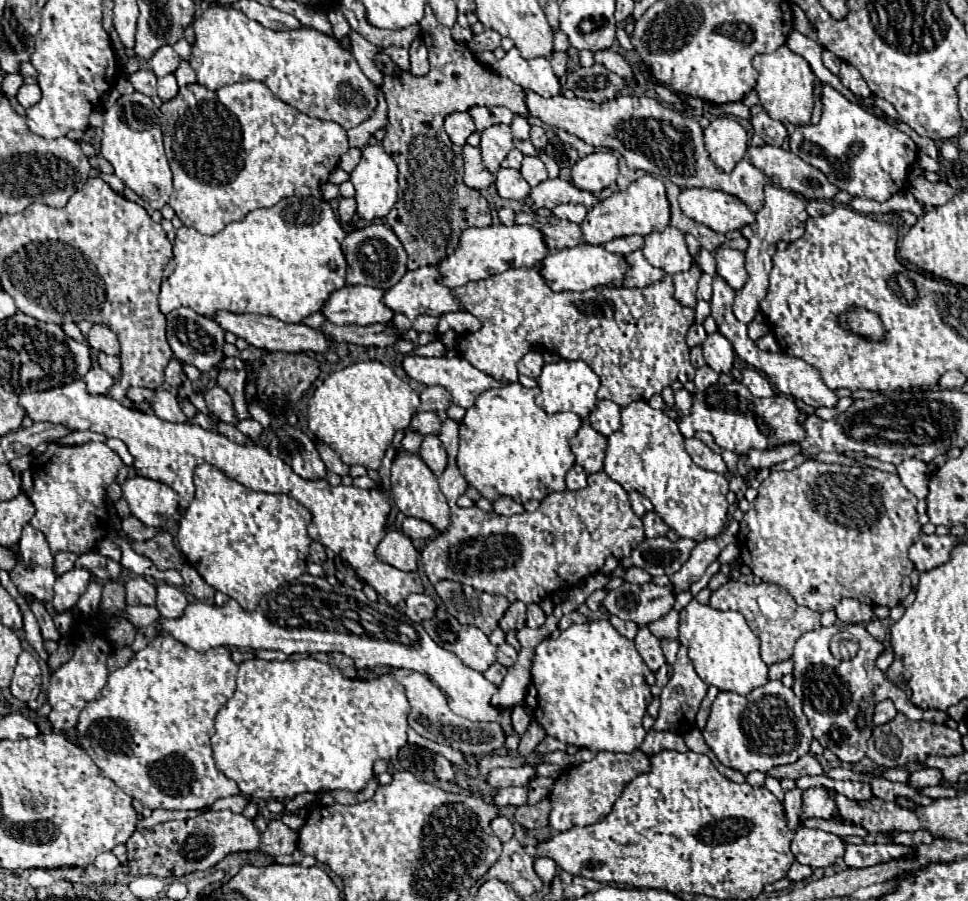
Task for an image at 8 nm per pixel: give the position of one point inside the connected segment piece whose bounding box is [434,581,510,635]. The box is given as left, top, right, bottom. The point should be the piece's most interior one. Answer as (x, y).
(483, 610)

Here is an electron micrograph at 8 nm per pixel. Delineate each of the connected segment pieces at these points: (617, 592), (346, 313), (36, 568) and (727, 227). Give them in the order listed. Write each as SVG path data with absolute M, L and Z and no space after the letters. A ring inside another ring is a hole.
M622 583L618 589L608 591L604 599L604 607L608 613L624 619L634 621L636 625L648 625L668 615L676 601L674 587L660 587L656 583L646 585L632 585Z
M346 285L330 295L322 313L336 325L374 325L390 321L394 313L382 305L382 293L386 291L376 287Z
M26 525L18 543L18 563L10 571L10 579L20 593L32 595L40 601L52 603L54 599L54 555L46 545L42 531Z
M684 189L678 199L684 215L716 233L736 231L754 223L754 213L730 193L714 189Z

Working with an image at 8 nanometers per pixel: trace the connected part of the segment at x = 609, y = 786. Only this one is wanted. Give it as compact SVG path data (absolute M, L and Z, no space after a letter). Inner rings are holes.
M640 749L632 753L598 753L592 761L564 769L560 777L554 781L554 789L550 793L550 829L554 833L564 833L566 829L572 829L574 825L586 827L602 821L610 811L616 799L620 797L620 791L640 773L650 771L650 757L642 753Z

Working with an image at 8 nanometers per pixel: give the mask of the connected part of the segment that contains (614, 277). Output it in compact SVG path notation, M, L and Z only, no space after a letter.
M576 245L572 249L558 249L550 253L540 267L540 273L546 277L548 285L554 291L588 291L594 287L604 285L622 285L622 277L626 275L626 269L630 269L630 263L624 255L608 253L602 245Z

